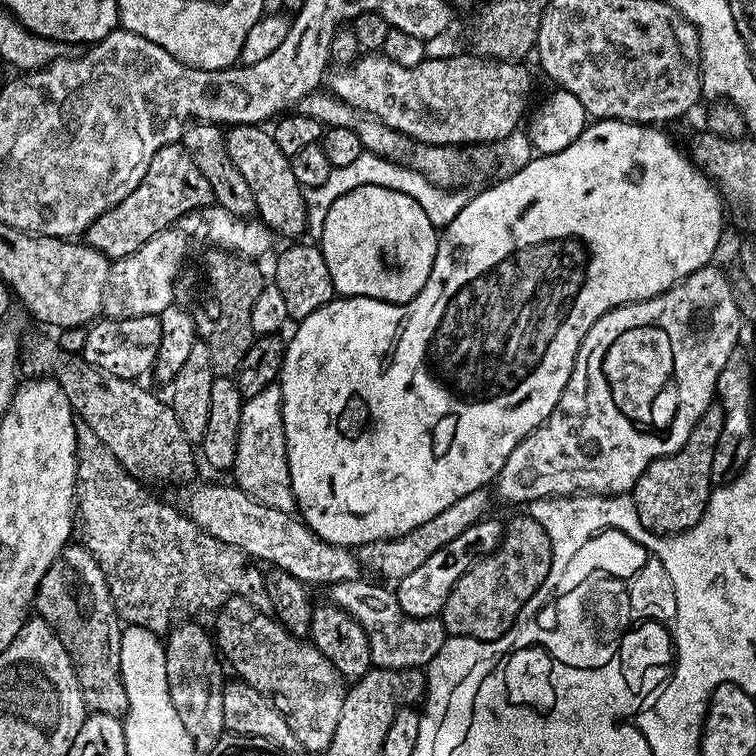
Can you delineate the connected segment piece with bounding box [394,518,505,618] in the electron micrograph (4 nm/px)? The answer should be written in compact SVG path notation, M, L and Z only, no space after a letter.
M492 519L479 520L474 526L470 526L470 530L462 530L458 538L453 538L447 546L442 546L442 550L426 558L422 566L417 566L411 574L406 574L406 578L395 581L394 591L398 606L402 606L402 610L410 614L410 618L439 617L446 606L446 598L450 598L450 590L454 590L454 582L458 582L458 578L462 578L462 574L466 574L472 564L489 556L499 546L505 525Z

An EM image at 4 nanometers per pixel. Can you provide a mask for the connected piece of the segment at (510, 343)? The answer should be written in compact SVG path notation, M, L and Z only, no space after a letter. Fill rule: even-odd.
M593 119L582 130L577 140L571 142L570 146L566 146L564 150L548 155L537 155L529 160L523 168L509 171L510 174L505 180L500 180L497 184L490 185L485 192L480 192L477 196L473 195L468 204L462 206L462 210L456 215L454 222L447 224L439 233L436 241L436 253L434 254L434 266L430 270L430 278L426 278L426 286L422 286L422 290L418 290L418 294L410 302L391 304L390 302L382 302L374 298L362 298L361 296L334 298L329 304L314 310L314 314L310 314L295 325L296 333L293 334L292 340L290 336L284 349L284 365L280 371L280 379L278 381L282 390L282 422L286 430L290 482L294 490L298 515L306 526L310 526L310 530L314 530L314 534L318 534L318 538L353 550L361 548L366 542L398 538L402 534L414 530L414 526L422 526L422 522L430 522L430 518L434 518L434 514L442 514L442 510L446 510L446 506L454 506L454 502L458 502L458 498L466 498L466 494L470 494L479 488L488 488L496 477L500 475L502 466L506 466L506 458L510 458L510 450L514 450L514 446L518 446L518 442L522 442L528 437L552 413L554 406L558 406L558 398L562 398L562 390L566 390L566 382L570 382L570 374L574 370L576 355L590 330L590 326L594 326L594 322L598 322L598 318L602 318L602 314L606 314L610 310L621 308L624 304L636 304L640 300L649 300L658 294L662 294L667 288L672 288L679 284L681 280L685 280L687 276L694 274L711 261L708 259L715 254L716 247L720 244L720 235L724 232L724 216L726 220L725 201L722 199L716 185L692 163L691 159L686 155L685 149L683 152L663 132L664 130L663 127L651 124L627 124L624 120Z

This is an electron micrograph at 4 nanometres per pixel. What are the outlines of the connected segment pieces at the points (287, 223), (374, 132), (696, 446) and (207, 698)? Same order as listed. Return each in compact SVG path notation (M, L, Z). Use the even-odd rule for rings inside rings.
M234 124L224 132L224 141L230 160L234 166L238 166L242 178L246 178L254 193L259 219L273 233L280 235L281 232L284 236L292 236L288 238L301 237L307 229L304 189L294 177L291 159L282 154L282 150L278 150L278 142L274 142L271 131L259 124Z
M317 90L309 96L301 98L298 111L310 118L320 121L321 125L333 128L334 126L346 126L353 128L362 138L362 146L365 152L372 152L375 156L385 156L387 160L395 160L398 164L406 164L415 172L421 172L432 184L449 190L455 189L459 180L472 176L475 172L484 172L491 166L492 160L488 157L489 149L484 146L438 146L437 144L419 144L417 140L410 139L406 134L386 126L381 120L375 120L372 116L357 112L346 102L342 102L337 96L328 90Z
M713 406L706 409L704 417L696 423L682 450L646 466L630 493L636 503L638 518L646 530L656 536L673 536L690 530L699 522L714 487L710 461L714 459L714 446L718 446L718 434L722 434L722 410Z
M178 624L167 633L164 646L166 686L170 686L170 702L174 702L174 710L178 710L197 753L206 754L218 746L226 732L222 718L226 668L209 629L207 632L200 624Z

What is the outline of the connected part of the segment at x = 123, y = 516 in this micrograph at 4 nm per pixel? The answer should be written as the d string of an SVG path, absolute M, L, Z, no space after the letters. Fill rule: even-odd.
M77 423L76 443L79 452L76 465L78 540L90 554L94 554L108 583L116 612L125 625L137 624L151 632L164 634L173 623L172 612L200 612L203 608L218 610L231 596L257 598L265 595L265 573L256 569L259 567L250 562L246 553L206 534L179 507L171 508L140 488L141 481L126 471L114 454L100 444L90 426Z

